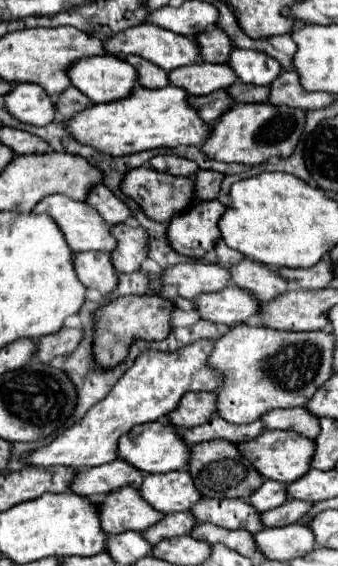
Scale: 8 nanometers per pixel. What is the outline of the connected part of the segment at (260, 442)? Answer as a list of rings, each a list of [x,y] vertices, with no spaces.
[[[265,430],[265,434],[259,434],[257,438],[253,438],[253,442],[241,442],[239,450],[265,478],[273,478],[273,480],[289,484],[311,470],[315,442],[289,430]]]

